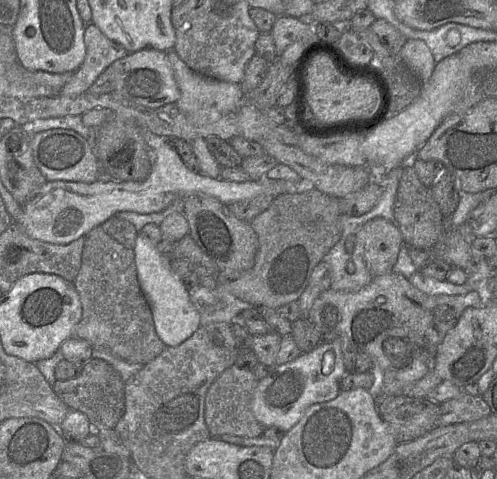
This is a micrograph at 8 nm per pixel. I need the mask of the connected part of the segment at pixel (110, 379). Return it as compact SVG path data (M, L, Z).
M92 358L86 362L81 374L69 380L56 380L54 392L69 407L84 413L94 427L115 429L125 411L125 381L106 361Z

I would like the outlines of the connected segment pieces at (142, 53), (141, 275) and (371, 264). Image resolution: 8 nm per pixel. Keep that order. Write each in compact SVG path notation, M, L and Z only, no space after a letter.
M143 49L129 53L109 67L113 70L114 93L129 102L149 108L160 108L177 102L180 90L174 78L168 52L156 49Z
M142 232L136 238L133 251L138 280L151 307L156 333L167 347L176 347L200 327L200 314L191 302L183 281L173 272L169 255L161 253Z
M382 217L368 221L358 230L357 243L373 277L393 272L399 251L405 245L397 224Z

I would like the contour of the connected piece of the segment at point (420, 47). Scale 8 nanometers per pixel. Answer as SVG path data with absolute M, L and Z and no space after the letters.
M408 39L401 48L399 56L420 81L428 81L435 68L436 62L424 41Z

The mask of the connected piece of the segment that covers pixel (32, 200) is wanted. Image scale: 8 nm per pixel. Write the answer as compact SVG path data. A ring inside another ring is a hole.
M169 140L159 142L155 150L155 162L149 176L140 182L115 182L110 179L98 179L93 183L70 181L47 181L39 187L23 205L22 213L16 223L31 238L56 244L69 244L84 237L94 227L101 226L117 212L130 211L150 214L167 208L174 201L191 193L210 195L225 205L250 200L260 195L278 197L283 194L301 193L311 189L303 180L264 179L237 183L220 178L210 178L190 171Z

